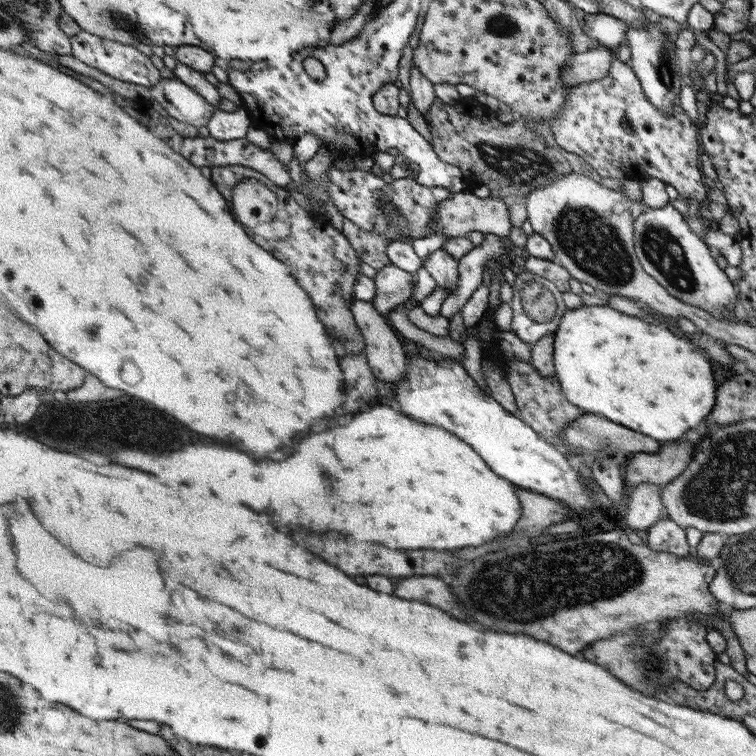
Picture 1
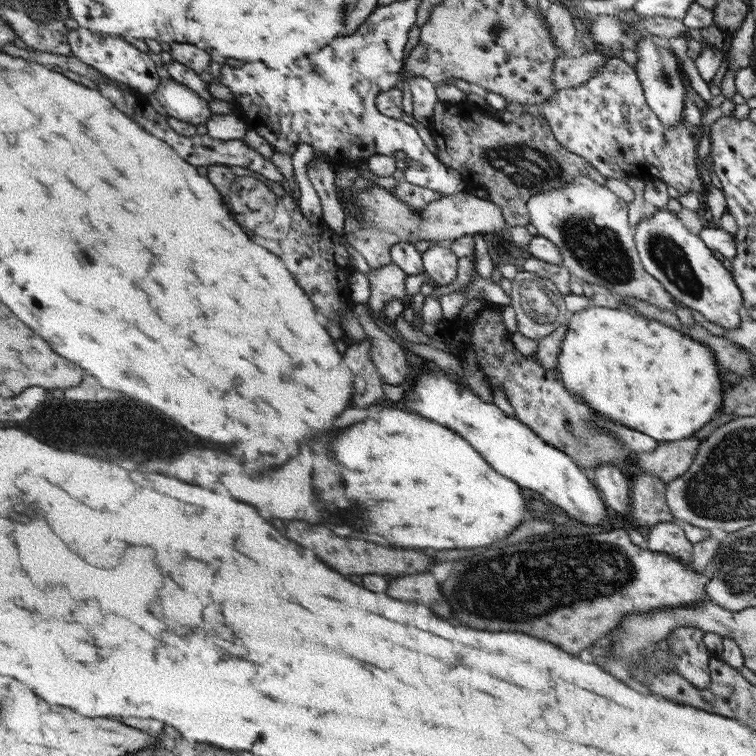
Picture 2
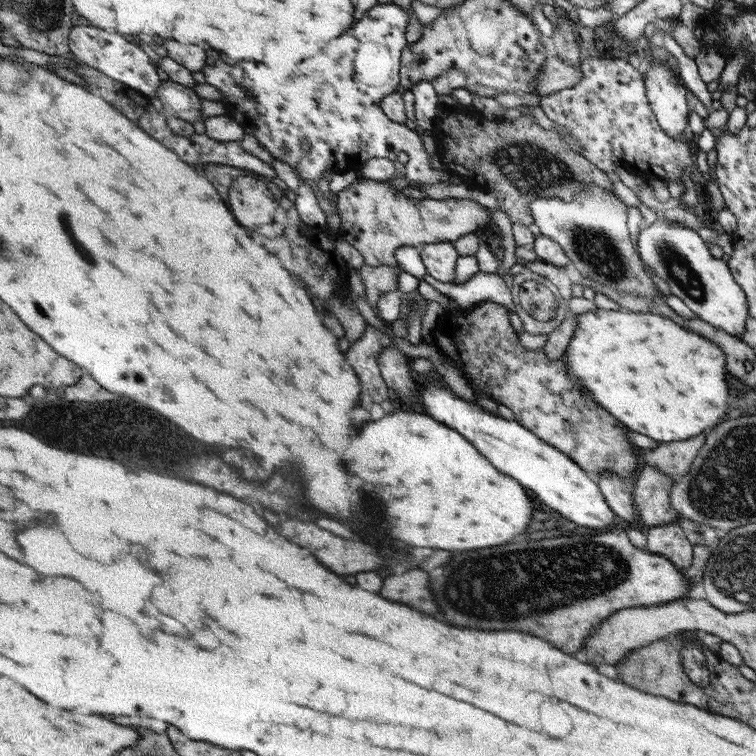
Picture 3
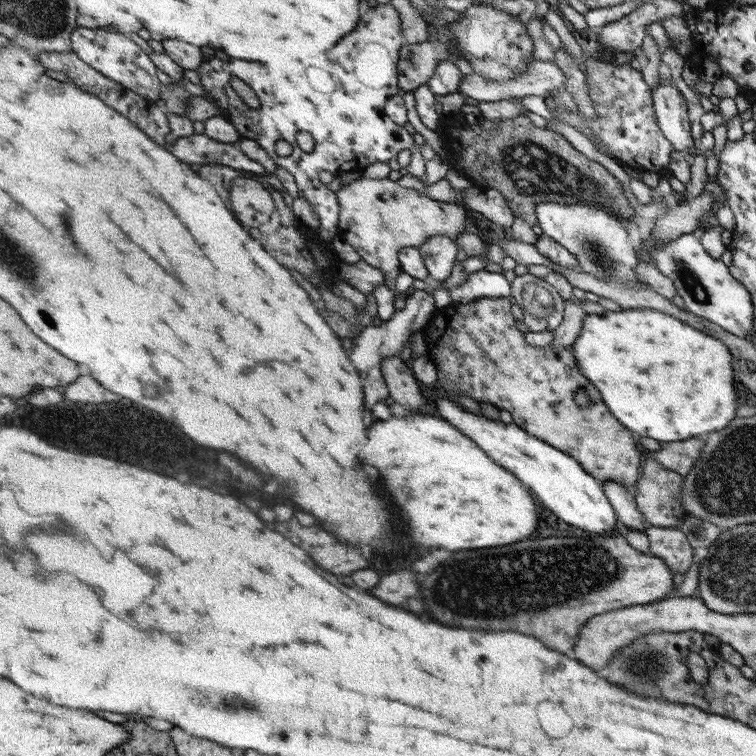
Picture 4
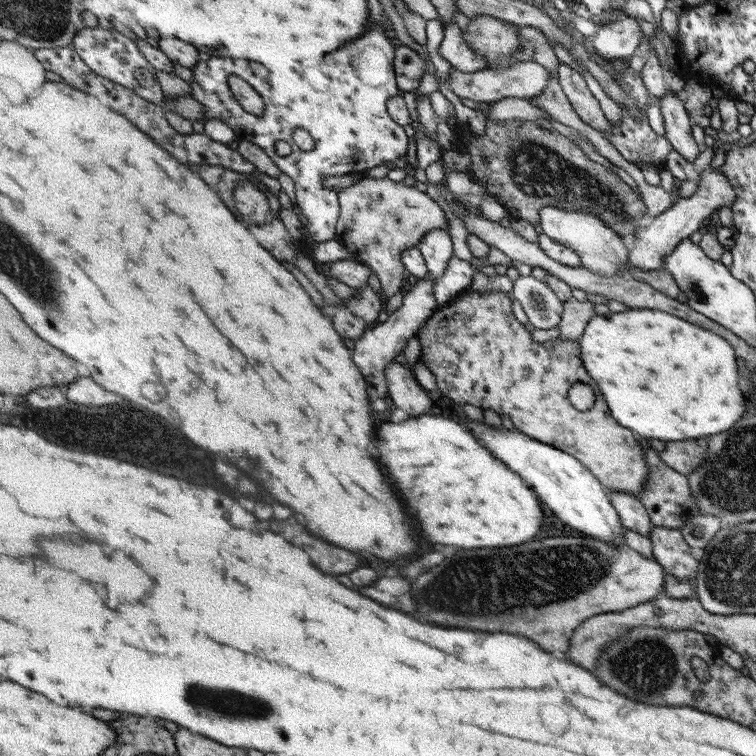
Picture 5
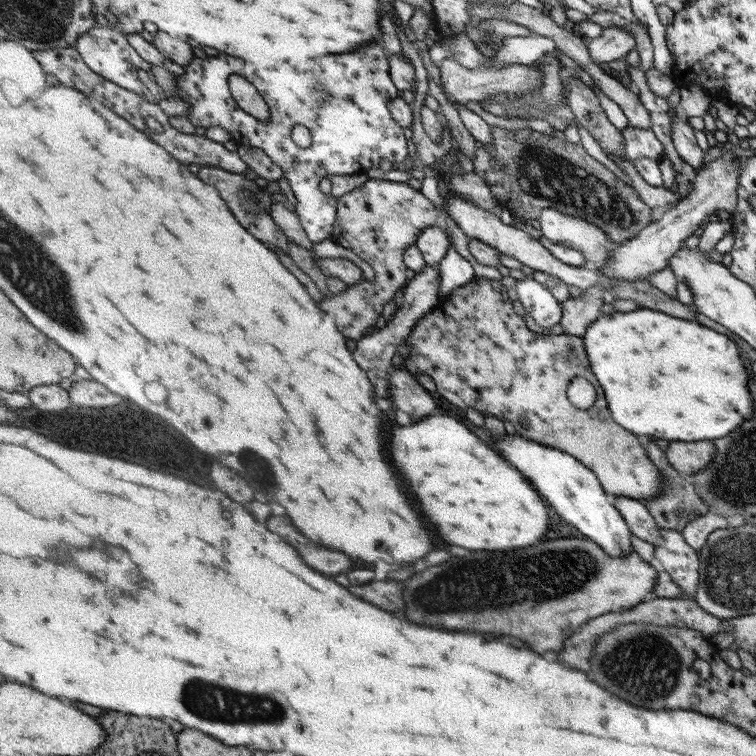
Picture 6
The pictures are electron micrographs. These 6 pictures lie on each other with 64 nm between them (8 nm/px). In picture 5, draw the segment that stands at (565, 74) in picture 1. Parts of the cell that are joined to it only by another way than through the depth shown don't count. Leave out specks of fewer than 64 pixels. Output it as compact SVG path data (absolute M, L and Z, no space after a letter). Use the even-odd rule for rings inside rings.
M513 62L507 68L487 68L481 72L461 72L457 66L451 64L451 74L447 78L447 84L451 92L459 96L461 100L469 98L469 100L475 100L477 104L481 102L497 104L505 98L525 98L527 100L529 96L537 96L547 86L547 80L549 80L547 70L537 62Z

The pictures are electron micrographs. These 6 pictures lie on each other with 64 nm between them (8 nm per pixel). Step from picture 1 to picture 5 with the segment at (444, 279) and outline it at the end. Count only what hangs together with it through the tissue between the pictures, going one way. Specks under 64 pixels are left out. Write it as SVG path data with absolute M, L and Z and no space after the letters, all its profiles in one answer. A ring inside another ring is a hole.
M437 228L437 230L429 232L425 236L425 240L421 240L419 248L423 250L423 256L427 260L431 274L441 278L449 266L449 260L453 258L453 252L455 252L449 232L445 228Z

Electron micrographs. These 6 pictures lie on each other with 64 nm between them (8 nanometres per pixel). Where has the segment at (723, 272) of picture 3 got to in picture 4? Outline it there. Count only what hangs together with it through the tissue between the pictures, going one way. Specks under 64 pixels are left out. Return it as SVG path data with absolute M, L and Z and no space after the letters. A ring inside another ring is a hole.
M685 234L675 242L669 242L663 248L653 250L651 260L659 272L671 278L677 294L683 298L683 306L689 312L701 316L705 322L713 322L719 328L755 344L755 316L751 294L741 282L737 282L729 274L729 268L705 254L697 238Z

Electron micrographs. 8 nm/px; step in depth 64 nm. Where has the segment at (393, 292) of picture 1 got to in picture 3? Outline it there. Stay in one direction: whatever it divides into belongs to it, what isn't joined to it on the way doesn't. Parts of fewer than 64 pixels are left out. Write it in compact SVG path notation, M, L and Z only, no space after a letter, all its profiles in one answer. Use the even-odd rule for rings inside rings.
M367 262L357 268L355 272L359 272L359 278L361 278L361 284L365 286L365 296L371 304L373 310L377 310L377 302L381 298L383 292L389 292L389 290L395 290L397 288L397 282L399 282L399 274L403 270L397 270L397 268L387 268L387 266L369 266Z

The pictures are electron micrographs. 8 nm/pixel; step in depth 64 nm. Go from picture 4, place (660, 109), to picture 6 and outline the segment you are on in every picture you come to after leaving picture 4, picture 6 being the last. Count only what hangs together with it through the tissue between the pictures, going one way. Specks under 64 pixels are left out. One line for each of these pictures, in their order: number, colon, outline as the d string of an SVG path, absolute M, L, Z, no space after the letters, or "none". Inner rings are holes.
5: M667 92L661 98L661 116L663 116L663 128L665 138L675 154L679 154L687 162L695 162L703 148L699 148L693 140L693 126L689 124L689 116L683 110L683 100Z
6: M677 112L677 118L673 118L673 126L671 126L671 140L673 140L673 148L679 156L679 160L683 160L685 164L689 164L691 170L699 172L703 166L703 158L705 152L699 150L697 140L693 130L687 126L685 118L681 112Z

